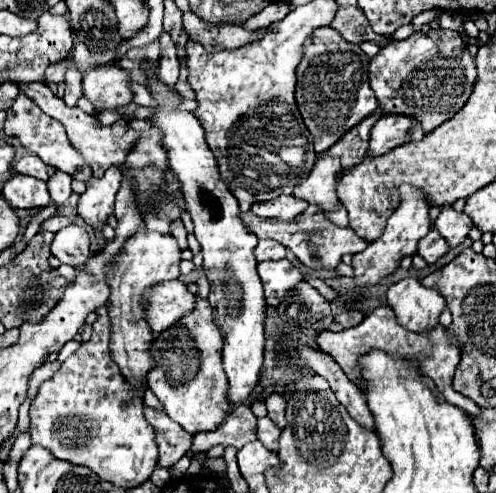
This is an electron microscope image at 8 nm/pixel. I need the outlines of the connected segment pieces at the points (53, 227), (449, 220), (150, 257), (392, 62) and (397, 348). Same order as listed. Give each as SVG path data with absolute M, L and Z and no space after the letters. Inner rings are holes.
M54 216L47 221L43 222L40 230L47 230L56 233L61 228L66 227L72 223L72 220L64 216Z
M445 207L439 213L439 217L435 219L433 227L445 237L449 247L457 247L467 237L467 233L473 227L473 223L465 213L457 213L451 207Z
M141 227L135 235L131 235L119 253L119 259L111 263L113 279L111 279L111 299L107 301L109 317L111 317L111 351L115 363L121 367L121 373L129 383L145 381L145 373L153 367L153 359L147 353L153 333L143 323L143 287L149 287L151 283L161 283L169 279L177 279L181 275L179 271L181 263L181 249L173 235L163 235L159 231L149 231L147 227Z
M431 29L429 33L413 33L403 41L391 41L385 47L381 47L381 51L369 63L369 83L371 89L375 91L379 105L383 107L383 113L413 115L423 123L423 131L429 133L435 127L439 127L439 123L455 115L459 107L463 107L463 101L467 101L467 95L471 95L477 71L465 43L461 39L449 39L449 37L459 37L459 33Z
M381 305L377 307L373 313L369 313L357 327L351 327L351 329L343 329L343 331L323 331L319 337L317 337L317 345L321 351L329 353L339 365L341 369L345 371L345 375L357 383L359 375L357 375L357 359L371 351L371 349L383 349L387 353L397 353L401 357L411 357L415 361L419 361L419 371L423 371L423 375L431 377L433 383L437 385L437 389L445 395L445 399L451 403L451 405L457 405L461 407L463 411L467 411L469 415L475 415L479 413L479 407L455 393L455 389L451 387L451 379L453 379L453 373L455 373L455 367L459 365L459 355L461 355L461 347L457 343L457 339L453 335L449 335L449 329L443 327L441 323L437 323L433 329L429 331L423 331L423 333L417 333L417 331L407 331L403 329L399 323L397 323L397 315L393 313L393 309L389 305Z

